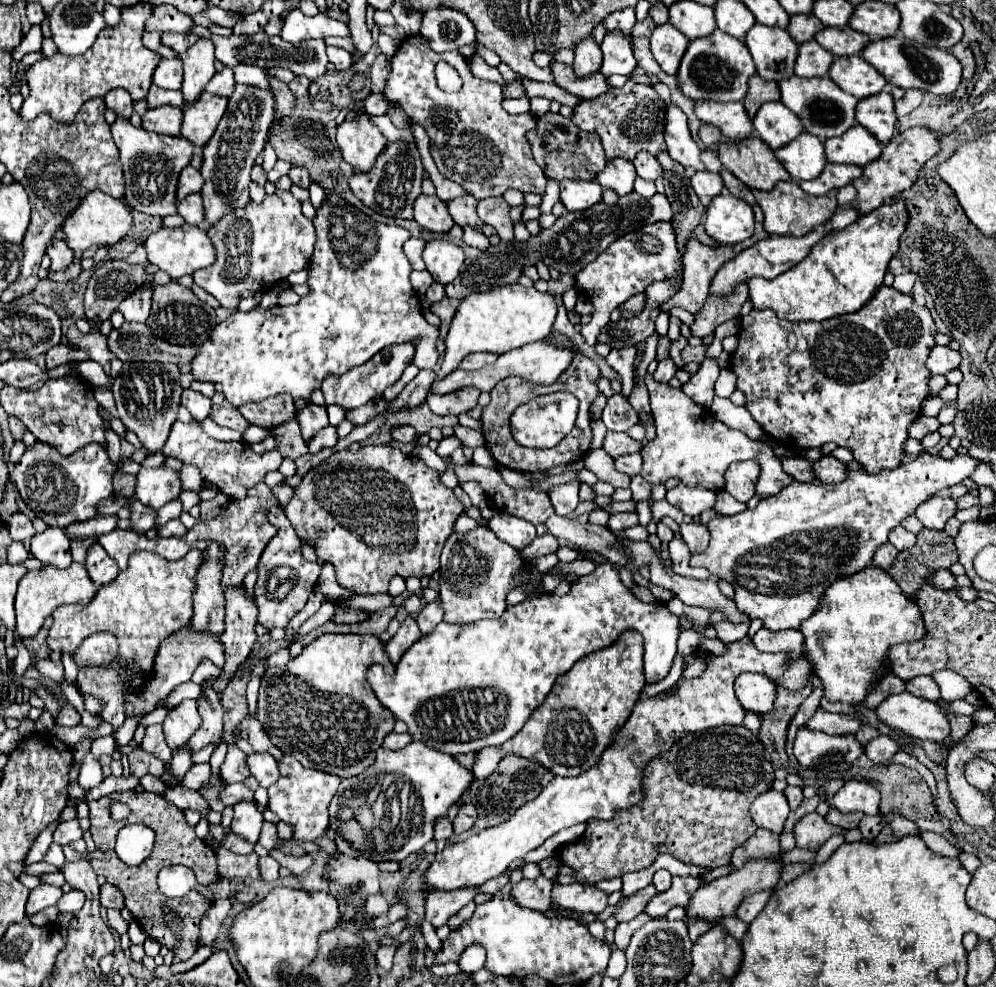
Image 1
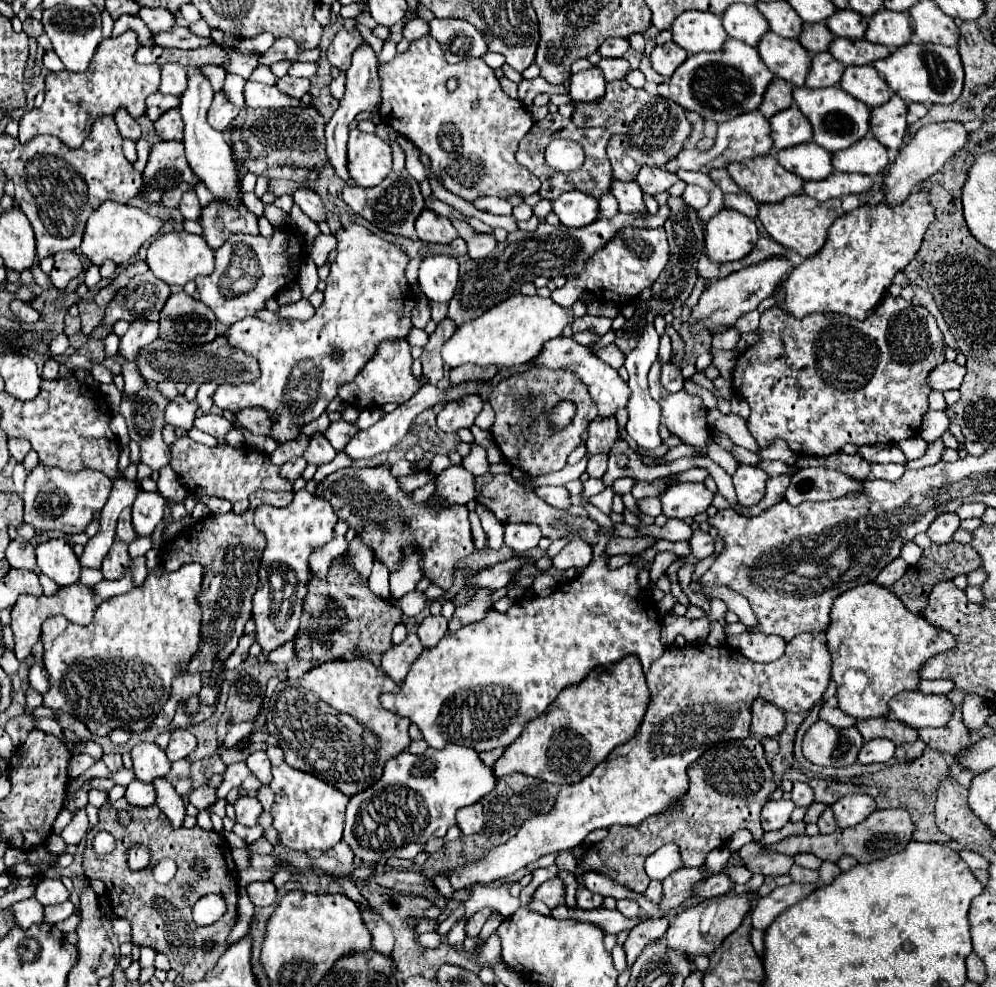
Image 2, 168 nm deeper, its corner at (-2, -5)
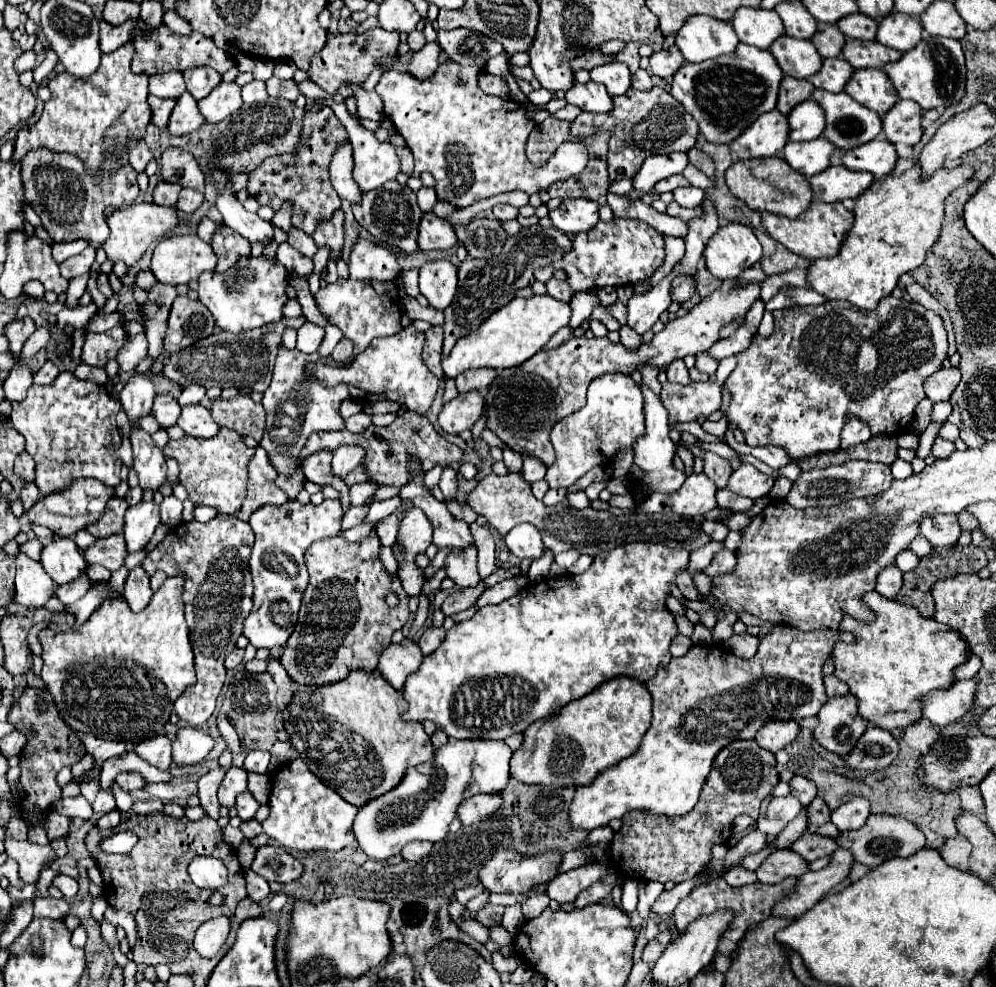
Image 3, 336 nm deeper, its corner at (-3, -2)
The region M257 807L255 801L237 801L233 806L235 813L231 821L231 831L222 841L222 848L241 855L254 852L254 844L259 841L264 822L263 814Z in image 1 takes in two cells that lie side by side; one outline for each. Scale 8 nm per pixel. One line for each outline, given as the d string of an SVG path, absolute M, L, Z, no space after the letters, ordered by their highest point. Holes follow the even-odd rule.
M237 801L233 806L234 818L231 821L231 831L246 838L246 841L256 844L264 822L263 814L257 810L255 801Z
M233 831L226 834L225 839L221 843L221 847L231 850L231 852L235 852L235 854L241 855L251 854L251 852L254 852L254 844L246 841L246 838L243 838L241 835L233 833Z

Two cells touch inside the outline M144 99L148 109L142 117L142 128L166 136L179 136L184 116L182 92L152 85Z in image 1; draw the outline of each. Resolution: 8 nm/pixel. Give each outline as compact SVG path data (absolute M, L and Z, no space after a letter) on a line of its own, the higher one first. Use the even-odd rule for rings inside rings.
M152 85L144 98L147 101L148 109L160 108L160 106L171 105L174 107L182 107L184 98L180 90L170 90L160 88L160 86Z
M171 105L147 109L142 117L142 128L166 136L179 136L183 122L183 107Z

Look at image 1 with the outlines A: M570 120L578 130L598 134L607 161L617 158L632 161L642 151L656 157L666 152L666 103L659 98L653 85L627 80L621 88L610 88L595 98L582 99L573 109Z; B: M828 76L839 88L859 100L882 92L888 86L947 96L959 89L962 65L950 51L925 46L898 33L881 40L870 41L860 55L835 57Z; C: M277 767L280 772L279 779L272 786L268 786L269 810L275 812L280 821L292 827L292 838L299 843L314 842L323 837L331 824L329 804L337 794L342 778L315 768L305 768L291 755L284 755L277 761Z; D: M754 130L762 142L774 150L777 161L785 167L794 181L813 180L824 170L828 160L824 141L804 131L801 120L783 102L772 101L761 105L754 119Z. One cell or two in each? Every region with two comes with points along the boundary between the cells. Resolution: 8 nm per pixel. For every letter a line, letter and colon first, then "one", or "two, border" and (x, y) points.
A: one
B: two, border (861, 54), (875, 69), (889, 85)
C: one
D: two, border (803, 132), (788, 142), (774, 151)

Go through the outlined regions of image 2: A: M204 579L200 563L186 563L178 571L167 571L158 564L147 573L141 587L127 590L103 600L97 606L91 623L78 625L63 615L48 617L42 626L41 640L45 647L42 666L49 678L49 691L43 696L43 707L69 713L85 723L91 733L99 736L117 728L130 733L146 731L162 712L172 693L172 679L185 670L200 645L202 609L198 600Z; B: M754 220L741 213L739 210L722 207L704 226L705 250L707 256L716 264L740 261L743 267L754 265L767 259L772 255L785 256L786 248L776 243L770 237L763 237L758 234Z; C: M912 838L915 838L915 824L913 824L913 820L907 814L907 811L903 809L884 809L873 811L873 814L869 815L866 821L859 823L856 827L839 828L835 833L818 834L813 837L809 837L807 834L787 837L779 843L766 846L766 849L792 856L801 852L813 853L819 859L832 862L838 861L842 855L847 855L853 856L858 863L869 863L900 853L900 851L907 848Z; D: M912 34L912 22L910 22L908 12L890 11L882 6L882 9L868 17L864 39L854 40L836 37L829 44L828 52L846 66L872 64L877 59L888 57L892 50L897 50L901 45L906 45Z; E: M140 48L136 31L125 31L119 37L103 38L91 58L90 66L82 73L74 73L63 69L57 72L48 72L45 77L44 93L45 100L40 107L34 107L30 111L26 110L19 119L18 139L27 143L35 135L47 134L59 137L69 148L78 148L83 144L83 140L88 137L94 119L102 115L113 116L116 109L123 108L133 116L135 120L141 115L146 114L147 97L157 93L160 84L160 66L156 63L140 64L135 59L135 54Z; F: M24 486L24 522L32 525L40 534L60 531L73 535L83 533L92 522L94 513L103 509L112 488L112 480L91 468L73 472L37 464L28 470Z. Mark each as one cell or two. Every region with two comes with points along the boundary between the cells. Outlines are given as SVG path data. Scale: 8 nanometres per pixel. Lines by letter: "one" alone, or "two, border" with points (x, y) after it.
A: one
B: two, border (760, 236), (751, 250), (739, 260)
C: one
D: two, border (864, 39), (884, 44), (891, 50)
E: one
F: one

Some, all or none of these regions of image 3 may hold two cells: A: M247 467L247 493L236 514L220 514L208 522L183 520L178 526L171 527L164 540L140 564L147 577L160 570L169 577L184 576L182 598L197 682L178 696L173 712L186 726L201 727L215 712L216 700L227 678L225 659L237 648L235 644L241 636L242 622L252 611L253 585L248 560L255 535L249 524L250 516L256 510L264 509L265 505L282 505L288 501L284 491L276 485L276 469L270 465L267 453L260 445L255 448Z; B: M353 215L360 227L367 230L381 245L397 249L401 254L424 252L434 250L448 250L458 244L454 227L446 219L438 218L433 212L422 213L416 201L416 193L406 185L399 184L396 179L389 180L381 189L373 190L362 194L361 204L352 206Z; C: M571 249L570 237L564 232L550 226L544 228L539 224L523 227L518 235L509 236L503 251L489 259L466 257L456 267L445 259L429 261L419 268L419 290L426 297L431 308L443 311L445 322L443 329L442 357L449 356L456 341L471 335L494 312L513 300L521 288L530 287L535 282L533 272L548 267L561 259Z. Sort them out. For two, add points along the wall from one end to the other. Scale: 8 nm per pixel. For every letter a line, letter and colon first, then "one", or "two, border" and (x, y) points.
A: one
B: two, border (423, 213), (418, 224), (416, 236), (419, 250)
C: two, border (457, 267), (455, 293), (451, 301), (442, 310)

